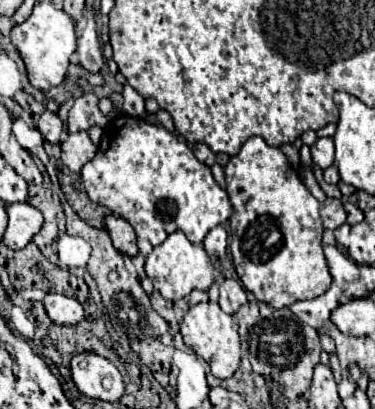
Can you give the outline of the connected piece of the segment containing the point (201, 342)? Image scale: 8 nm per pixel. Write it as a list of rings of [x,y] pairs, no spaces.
[[[198,302],[192,306],[182,324],[180,332],[184,336],[186,346],[190,346],[200,358],[204,358],[210,366],[210,372],[216,378],[230,378],[240,364],[240,340],[238,340],[238,324],[234,316],[222,312],[222,308],[216,302]]]

